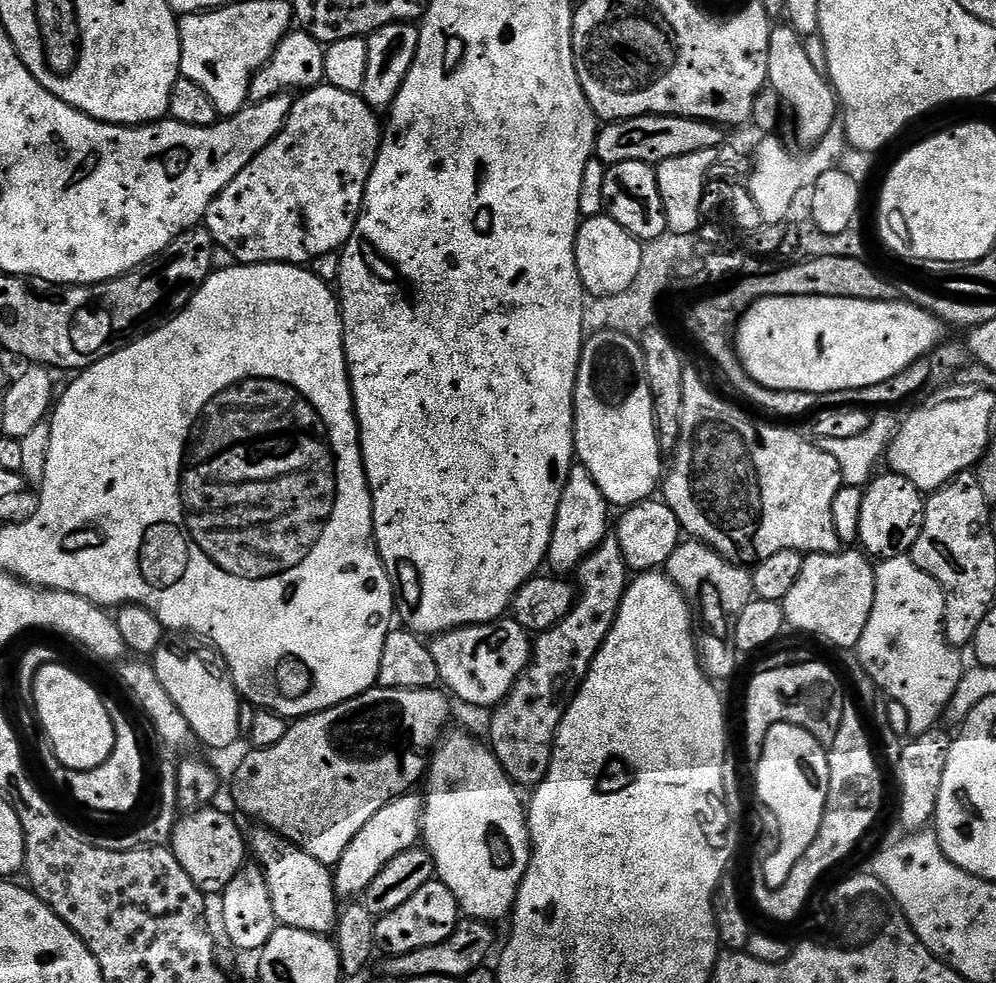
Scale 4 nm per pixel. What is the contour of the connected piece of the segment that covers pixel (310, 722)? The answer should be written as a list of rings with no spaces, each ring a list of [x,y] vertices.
[[[377,686],[325,712],[301,716],[289,727],[286,738],[282,738],[278,746],[249,751],[249,756],[232,776],[232,800],[263,827],[271,828],[291,844],[306,850],[310,858],[334,866],[342,854],[346,854],[346,846],[354,842],[354,834],[358,834],[378,810],[395,797],[409,795],[415,789],[412,787],[425,779],[429,753],[449,727],[448,715],[452,708],[447,699],[439,687],[406,690]]]

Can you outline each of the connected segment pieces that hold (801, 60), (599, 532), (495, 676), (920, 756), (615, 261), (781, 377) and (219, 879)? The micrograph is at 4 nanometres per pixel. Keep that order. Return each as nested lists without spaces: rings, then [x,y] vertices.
[[[790,26],[773,27],[770,34],[770,50],[768,51],[768,84],[770,88],[779,93],[783,107],[788,108],[796,115],[796,132],[804,140],[816,142],[828,128],[828,123],[832,120],[832,115],[838,112],[838,97],[825,73],[811,64],[810,58],[806,58],[806,46],[804,40]]]
[[[573,466],[566,486],[562,490],[562,498],[558,502],[558,514],[546,557],[547,567],[552,567],[549,569],[553,573],[575,573],[576,569],[580,567],[580,563],[595,548],[599,548],[600,543],[610,532],[608,511],[610,511],[608,499],[602,494],[602,490],[598,490],[594,478],[590,478],[590,470],[586,470],[582,466]]]
[[[511,618],[442,632],[430,644],[434,663],[438,665],[440,684],[462,703],[487,710],[501,704],[510,694],[514,682],[527,670],[528,661],[532,658],[532,646],[529,632]]]
[[[939,727],[931,728],[926,734],[912,736],[908,745],[900,752],[900,761],[896,764],[896,784],[900,787],[900,824],[908,834],[927,829],[935,821],[938,806],[938,790],[942,790],[942,774],[946,774],[946,762],[950,754],[953,737],[940,732]]]
[[[607,214],[581,219],[574,246],[580,285],[592,298],[620,295],[628,291],[639,274],[642,252],[643,243],[622,230],[622,226],[618,226],[618,222],[614,222]]]
[[[762,296],[747,305],[744,309],[744,317],[740,320],[740,325],[734,328],[734,345],[736,356],[741,362],[746,374],[756,384],[761,384],[763,388],[769,388],[775,392],[806,392],[813,397],[818,397],[827,392],[837,394],[851,394],[860,388],[881,387],[887,385],[888,380],[902,374],[912,363],[923,360],[931,355],[941,343],[940,328],[941,321],[937,320],[931,312],[925,311],[919,303],[900,304],[899,299],[891,301],[864,301],[862,298],[852,297],[826,297],[826,296]]]
[[[216,806],[202,808],[199,812],[181,815],[176,821],[170,847],[178,862],[182,862],[182,870],[190,874],[194,886],[205,894],[223,893],[226,886],[242,870],[246,863],[246,836],[240,833],[236,820],[219,812]]]

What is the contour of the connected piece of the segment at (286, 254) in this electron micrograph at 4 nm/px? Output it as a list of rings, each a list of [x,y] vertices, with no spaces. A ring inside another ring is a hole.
[[[325,83],[319,84],[317,88],[301,91],[293,99],[292,109],[286,118],[283,130],[212,199],[208,207],[208,213],[205,214],[202,221],[203,227],[207,228],[213,241],[219,247],[230,250],[230,254],[234,254],[236,261],[242,264],[294,264],[304,266],[318,255],[343,249],[344,245],[348,243],[348,239],[352,237],[356,219],[360,216],[360,209],[364,206],[364,191],[368,185],[368,175],[372,172],[372,164],[380,150],[382,124],[381,121],[379,124],[376,119],[378,119],[377,113],[366,103],[363,95],[338,90]]]

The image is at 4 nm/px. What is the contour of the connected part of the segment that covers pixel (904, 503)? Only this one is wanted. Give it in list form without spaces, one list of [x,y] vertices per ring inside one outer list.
[[[895,474],[877,475],[864,488],[859,547],[877,561],[911,553],[924,521],[925,497],[909,480]]]

